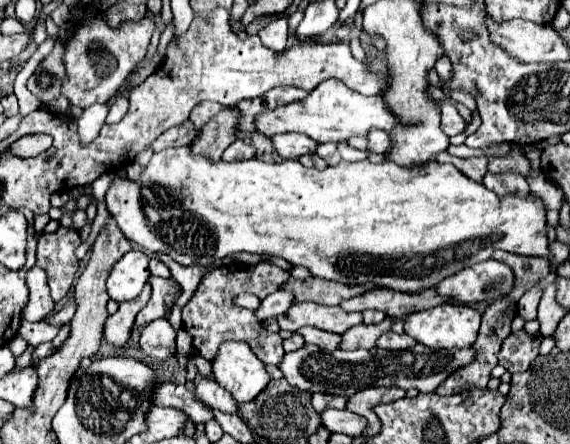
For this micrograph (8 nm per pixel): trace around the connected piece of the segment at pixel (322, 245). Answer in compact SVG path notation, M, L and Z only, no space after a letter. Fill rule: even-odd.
M178 147L154 153L138 181L123 177L120 170L113 175L116 181L110 185L105 202L126 239L144 247L148 253L164 251L180 265L210 265L212 259L240 251L258 255L268 253L282 257L292 265L302 265L320 279L344 285L374 283L376 287L402 293L420 293L436 287L442 279L464 267L488 261L496 249L526 257L550 253L546 249L548 209L540 197L532 193L526 197L498 197L482 183L462 175L450 163L428 161L422 167L402 167L394 161L374 165L364 159L360 163L340 161L336 167L314 171L304 169L300 161L264 163L250 159L214 163L200 155L192 155L190 147ZM144 195L162 195L162 207L148 209L150 205Z

